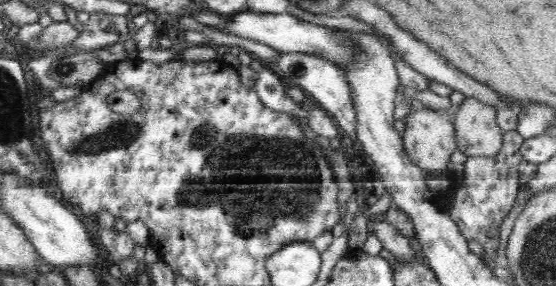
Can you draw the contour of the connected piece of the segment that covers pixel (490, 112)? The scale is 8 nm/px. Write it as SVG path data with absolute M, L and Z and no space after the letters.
M465 97L464 103L452 113L457 148L462 154L470 158L470 156L495 156L499 152L502 148L503 130L496 121L497 110L494 107L488 107L476 98Z

